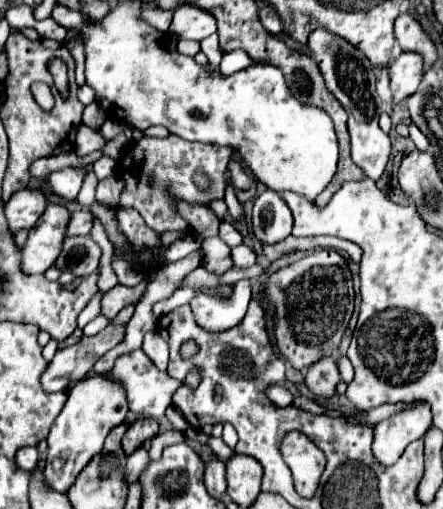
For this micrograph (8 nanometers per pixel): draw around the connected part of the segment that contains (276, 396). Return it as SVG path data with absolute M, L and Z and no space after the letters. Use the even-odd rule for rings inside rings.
M279 384L269 386L269 388L267 388L267 396L269 396L269 400L278 407L284 408L291 405L293 402L291 392L289 392L289 390L285 390L285 388L283 388L283 386L279 386Z

